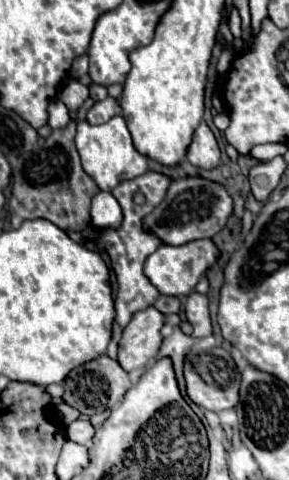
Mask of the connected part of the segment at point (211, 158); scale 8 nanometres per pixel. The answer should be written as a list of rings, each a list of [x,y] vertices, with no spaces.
[[[202,121],[198,125],[198,129],[194,131],[192,143],[186,151],[186,159],[196,165],[196,167],[204,167],[204,169],[214,169],[220,161],[220,149],[216,143],[214,133],[210,131],[210,127]]]

